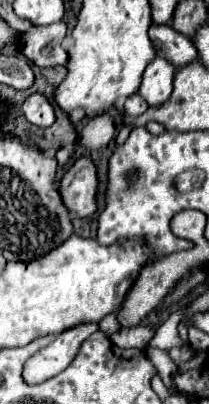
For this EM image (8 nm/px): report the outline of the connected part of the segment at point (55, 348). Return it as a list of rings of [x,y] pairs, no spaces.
[[[88,322],[88,326],[74,326],[64,334],[58,334],[52,344],[36,352],[24,366],[24,380],[30,384],[44,382],[54,374],[62,372],[76,356],[80,344],[98,330],[96,322]]]

